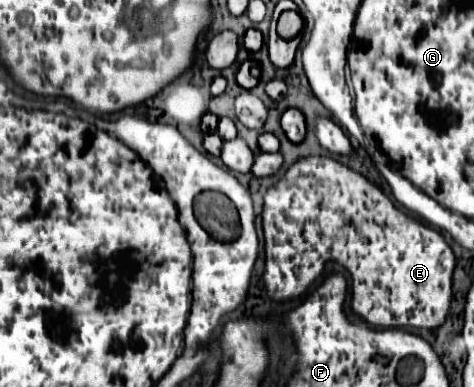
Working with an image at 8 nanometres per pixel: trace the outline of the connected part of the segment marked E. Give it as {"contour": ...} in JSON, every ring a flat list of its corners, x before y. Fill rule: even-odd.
{"contour":[[307,157,287,169,283,179,265,193,263,207,265,231,265,287,271,299,293,299,325,271,329,261,339,263,351,273,351,307,367,323,377,327,423,327,443,325,451,303,451,275,455,255,439,231,401,213,391,199,363,175,327,157]]}

